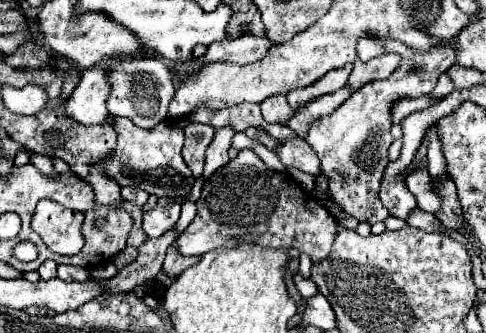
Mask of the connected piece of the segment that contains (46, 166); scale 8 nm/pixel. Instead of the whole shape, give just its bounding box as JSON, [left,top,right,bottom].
[31,154,57,176]

